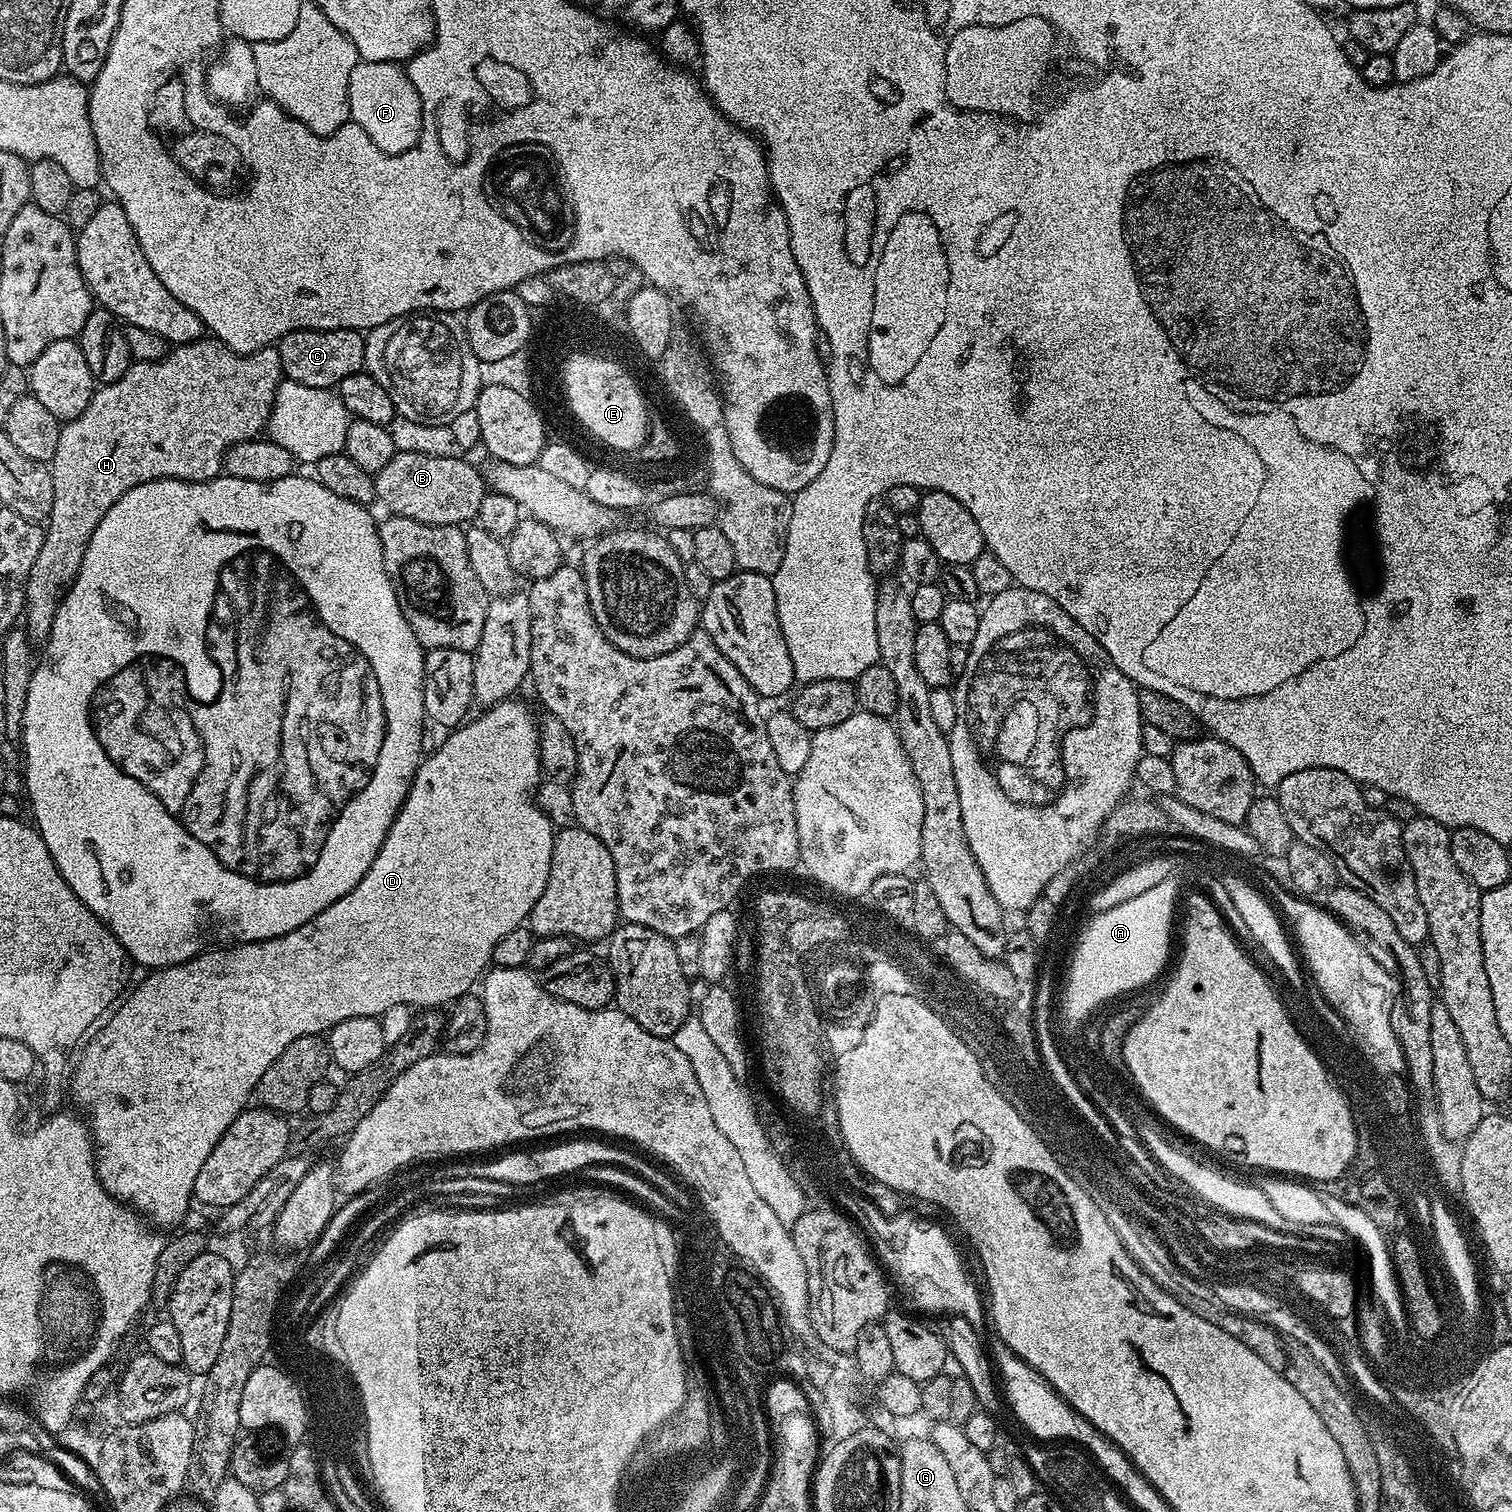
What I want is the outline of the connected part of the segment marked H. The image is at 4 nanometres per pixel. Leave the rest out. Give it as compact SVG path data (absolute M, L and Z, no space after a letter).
M205 338L203 340L195 340L189 344L175 345L166 356L158 361L137 360L126 370L126 374L122 374L122 378L118 378L113 384L97 387L93 391L86 410L82 410L82 414L78 414L73 420L67 421L61 427L58 434L58 450L54 450L54 458L50 461L50 471L52 481L54 482L54 506L52 507L52 513L48 515L46 521L44 545L34 560L34 566L30 569L29 580L25 586L25 605L22 620L26 625L29 641L47 641L48 636L52 633L56 611L64 603L64 597L67 596L72 589L72 584L78 578L80 567L82 566L82 558L86 554L86 546L90 542L94 530L98 530L98 522L102 522L106 510L110 510L110 506L114 506L114 502L118 502L118 498L122 498L122 494L126 494L130 490L134 490L134 486L142 486L146 482L154 482L155 480L212 480L215 476L221 475L224 467L224 458L233 446L238 442L255 440L267 429L276 391L280 381L283 379L285 379L285 375L282 370L282 358L280 357L279 347L269 346L260 348L257 352L242 354L241 352L230 350L215 338Z

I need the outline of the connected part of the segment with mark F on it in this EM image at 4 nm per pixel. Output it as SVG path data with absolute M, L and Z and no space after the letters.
M360 60L350 73L347 88L349 119L361 126L383 153L397 156L416 146L424 120L421 95L401 65Z

